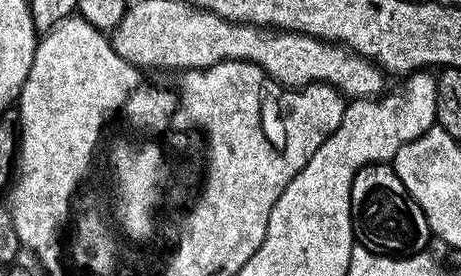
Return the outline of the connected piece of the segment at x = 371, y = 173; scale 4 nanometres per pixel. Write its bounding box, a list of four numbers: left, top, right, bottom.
[352,163,430,257]

